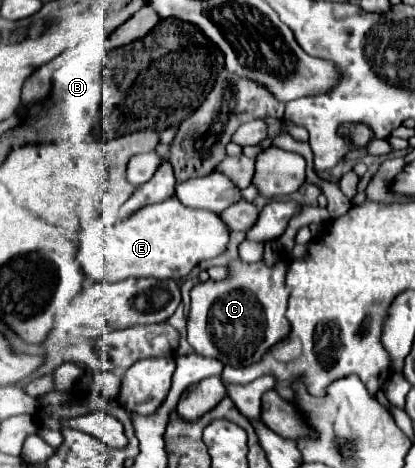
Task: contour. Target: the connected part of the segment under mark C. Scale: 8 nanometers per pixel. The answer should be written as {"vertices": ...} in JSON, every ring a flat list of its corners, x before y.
{"vertices":[[281,258,273,268,267,268,263,262,255,264,243,264,241,260,233,262,229,266,231,278,223,282,201,282,191,290,191,314,187,320,189,328,189,344,195,348,197,354,217,358,223,364,231,366,247,366,253,364,269,346,277,344,285,334,289,334,289,322,285,318,287,310,287,288,285,288,285,272,289,262]]}

